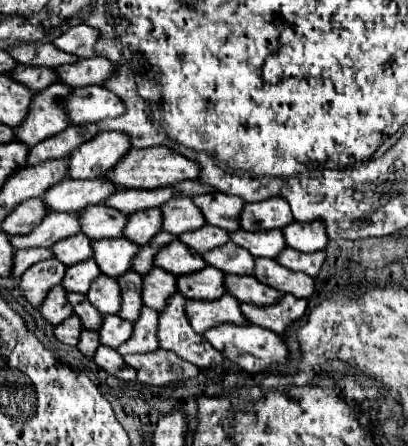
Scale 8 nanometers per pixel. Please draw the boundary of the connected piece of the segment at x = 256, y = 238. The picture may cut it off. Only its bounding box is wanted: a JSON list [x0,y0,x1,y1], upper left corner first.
[231,230,287,258]

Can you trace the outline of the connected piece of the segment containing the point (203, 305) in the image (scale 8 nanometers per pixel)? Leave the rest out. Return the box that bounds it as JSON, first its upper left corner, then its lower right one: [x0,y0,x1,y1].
[187,294,251,334]

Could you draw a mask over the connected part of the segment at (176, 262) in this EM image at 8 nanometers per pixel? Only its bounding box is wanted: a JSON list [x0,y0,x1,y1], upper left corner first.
[157,240,207,276]

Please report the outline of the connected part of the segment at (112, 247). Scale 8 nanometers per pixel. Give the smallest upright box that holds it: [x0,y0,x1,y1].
[93,236,139,278]

